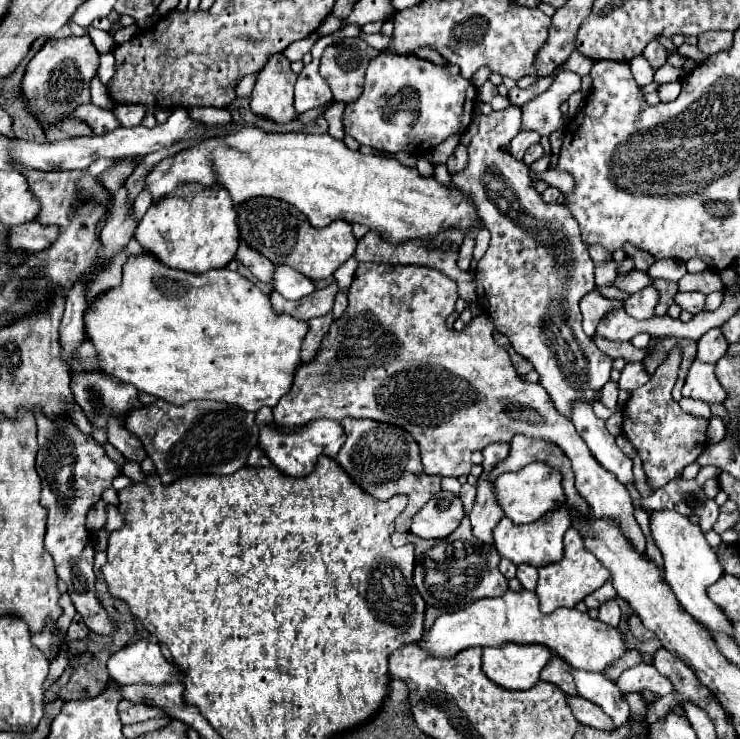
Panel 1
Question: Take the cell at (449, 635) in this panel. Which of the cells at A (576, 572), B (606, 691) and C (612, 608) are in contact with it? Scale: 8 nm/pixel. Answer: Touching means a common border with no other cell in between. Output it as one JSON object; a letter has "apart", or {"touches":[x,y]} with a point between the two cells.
{"A":{"touches":[553,610]},"B":{"touches":[588,671]},"C":{"touches":[606,623]}}

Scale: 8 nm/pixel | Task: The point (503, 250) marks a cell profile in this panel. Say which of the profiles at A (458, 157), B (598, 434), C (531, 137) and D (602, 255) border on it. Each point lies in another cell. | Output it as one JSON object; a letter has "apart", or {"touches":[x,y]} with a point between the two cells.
{"A":{"touches":[466,163]},"B":{"touches":[577,398]},"C":{"touches":[509,146]},"D":{"touches":[590,256]}}

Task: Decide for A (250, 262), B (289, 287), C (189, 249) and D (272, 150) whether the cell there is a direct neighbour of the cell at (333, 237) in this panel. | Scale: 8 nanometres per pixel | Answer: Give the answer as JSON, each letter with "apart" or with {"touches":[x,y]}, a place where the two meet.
{"A":{"touches":[257,250]},"B":{"touches":[296,270]},"C":{"touches":[237,222]},"D":{"touches":[296,208]}}

